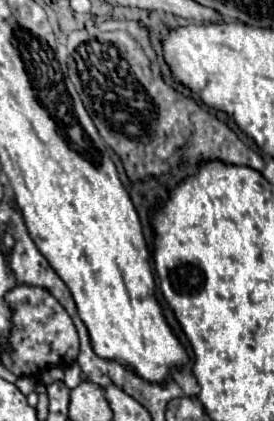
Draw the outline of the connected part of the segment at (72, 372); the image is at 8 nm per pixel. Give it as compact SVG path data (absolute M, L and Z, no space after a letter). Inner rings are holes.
M73 362L71 366L65 368L65 380L63 382L67 384L67 388L75 388L81 382L81 368L77 362Z

